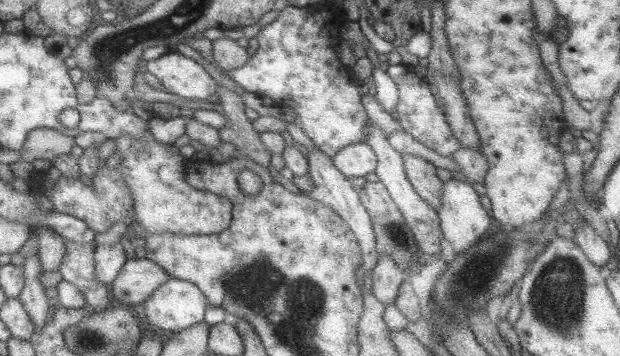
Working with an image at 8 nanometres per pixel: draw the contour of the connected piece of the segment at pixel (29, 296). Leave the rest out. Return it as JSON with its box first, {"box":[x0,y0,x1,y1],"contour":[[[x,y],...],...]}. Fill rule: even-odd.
{"box":[17,253,53,331],"contour":[[[31,253],[25,257],[23,272],[25,286],[17,298],[22,302],[23,308],[30,316],[35,331],[42,331],[53,308],[48,305],[50,298],[46,296],[45,287],[39,282],[39,275],[44,271],[41,268],[38,253]]]}

